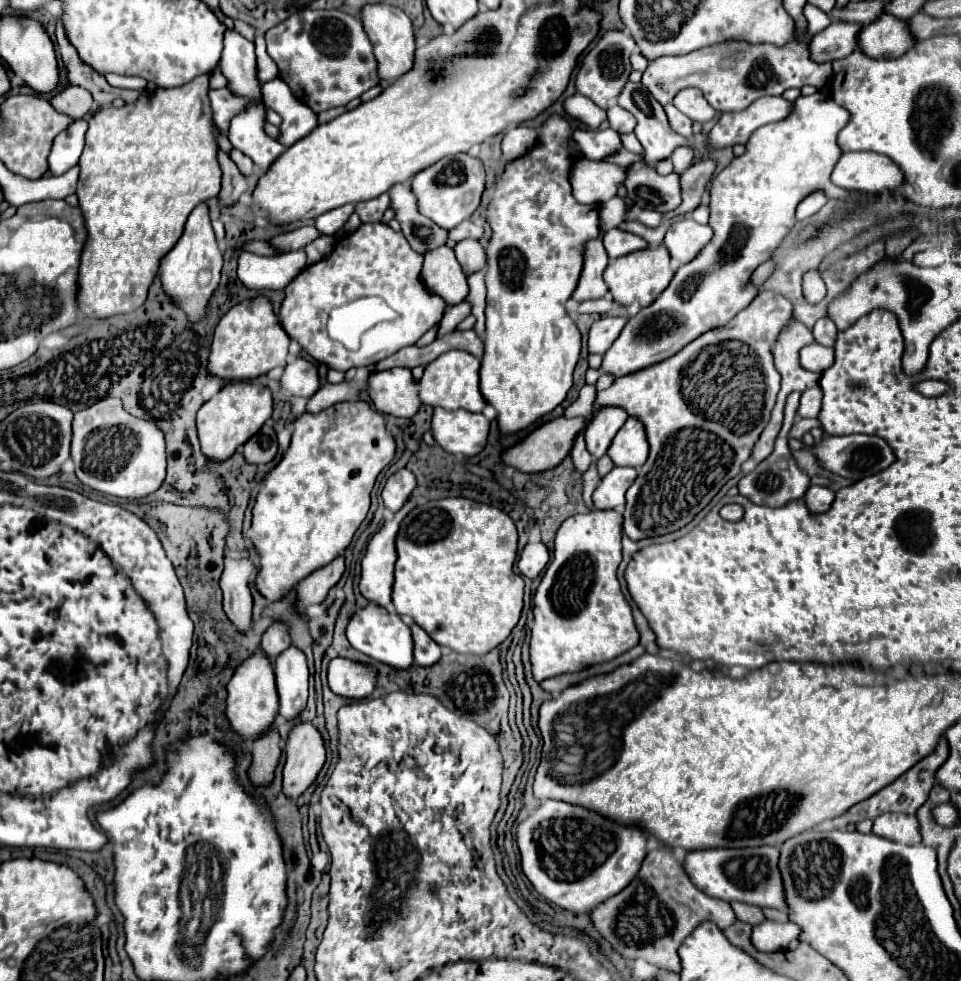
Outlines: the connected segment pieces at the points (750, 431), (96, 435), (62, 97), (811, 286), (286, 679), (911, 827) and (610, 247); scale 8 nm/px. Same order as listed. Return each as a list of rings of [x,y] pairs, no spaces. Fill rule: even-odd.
[[[759,292],[729,324],[701,334],[675,356],[657,362],[657,366],[617,378],[611,388],[597,394],[595,406],[625,408],[629,416],[637,416],[643,422],[649,440],[649,458],[627,490],[627,506],[623,512],[623,528],[631,540],[661,536],[683,528],[711,502],[727,480],[741,472],[741,464],[751,456],[775,406],[781,376],[775,370],[771,350],[791,318],[793,304],[785,296],[777,292]]]
[[[103,398],[73,416],[71,458],[85,486],[117,498],[143,498],[165,480],[165,434],[155,422],[125,412],[119,398]]]
[[[71,86],[71,88],[67,88],[65,92],[57,94],[57,96],[51,100],[51,104],[53,104],[57,110],[61,110],[63,114],[81,118],[81,116],[87,114],[87,110],[91,108],[93,98],[91,98],[89,90],[79,88],[79,86]]]
[[[811,270],[804,275],[802,288],[808,302],[819,302],[826,296],[826,286],[818,270]]]
[[[289,646],[275,662],[275,678],[279,692],[279,714],[287,720],[295,718],[307,702],[307,658],[297,646]]]
[[[887,812],[873,820],[873,832],[877,836],[889,838],[901,844],[919,844],[921,830],[919,820],[915,814],[901,814],[901,812]]]
[[[619,228],[609,230],[603,236],[603,244],[605,244],[605,250],[607,250],[609,258],[619,258],[619,256],[625,256],[629,252],[635,252],[635,250],[641,250],[641,248],[647,246],[647,242],[641,236],[619,230]]]

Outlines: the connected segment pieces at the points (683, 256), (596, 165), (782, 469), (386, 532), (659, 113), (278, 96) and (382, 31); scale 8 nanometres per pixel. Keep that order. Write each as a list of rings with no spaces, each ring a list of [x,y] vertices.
[[[687,218],[677,224],[673,224],[667,234],[667,250],[671,254],[671,260],[677,266],[683,266],[697,258],[703,246],[707,246],[713,238],[713,228],[697,224],[695,220]]]
[[[579,160],[573,168],[573,196],[581,204],[601,204],[611,196],[617,196],[617,188],[623,186],[625,174],[629,174],[629,166],[613,166],[611,162],[593,162]]]
[[[787,432],[779,434],[779,438],[775,440],[775,448],[773,452],[757,464],[757,468],[749,474],[745,474],[741,480],[739,480],[739,494],[749,498],[753,504],[763,504],[763,506],[771,506],[771,508],[777,508],[777,506],[785,506],[789,500],[795,500],[795,498],[803,498],[807,488],[809,488],[809,476],[795,464],[795,458],[787,446]]]
[[[411,496],[405,506],[395,514],[393,520],[387,520],[383,528],[373,534],[373,538],[367,544],[365,556],[361,560],[361,580],[359,590],[361,594],[379,606],[387,606],[391,602],[391,586],[393,586],[393,566],[397,560],[397,548],[395,538],[397,530],[409,514],[417,506],[417,500]]]
[[[627,82],[625,88],[621,90],[621,94],[617,96],[617,104],[629,112],[633,112],[633,116],[637,118],[637,128],[635,128],[635,136],[637,140],[641,142],[641,146],[645,148],[645,154],[643,154],[643,160],[647,160],[647,164],[655,164],[663,158],[669,158],[671,152],[681,146],[681,144],[693,144],[691,140],[675,134],[671,128],[669,128],[669,122],[667,122],[667,116],[665,116],[665,110],[663,106],[649,94],[649,90],[645,90],[643,84],[633,84],[633,82]]]
[[[281,78],[265,82],[261,86],[261,92],[267,108],[275,110],[283,118],[281,138],[279,138],[281,144],[291,146],[293,142],[307,136],[313,128],[317,128],[319,124],[317,114],[307,104],[297,100]]]
[[[369,4],[369,6],[363,6],[361,22],[363,22],[363,30],[365,30],[365,34],[367,34],[367,38],[369,38],[371,46],[373,46],[379,78],[393,82],[401,74],[411,70],[411,66],[413,66],[413,52],[415,52],[413,28],[411,28],[409,16],[401,8],[389,6],[389,4]]]

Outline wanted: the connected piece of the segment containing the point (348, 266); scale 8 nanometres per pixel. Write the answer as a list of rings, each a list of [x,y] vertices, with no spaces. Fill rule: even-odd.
[[[361,224],[359,230],[345,236],[329,258],[307,266],[293,282],[285,288],[285,300],[281,304],[281,324],[291,338],[297,338],[303,350],[309,352],[317,362],[325,362],[329,368],[349,370],[369,364],[395,354],[405,346],[413,346],[427,330],[437,326],[449,306],[445,300],[437,298],[431,290],[425,290],[421,282],[421,264],[423,256],[417,254],[401,232],[393,232],[387,224]],[[361,296],[379,296],[383,298],[399,316],[391,322],[381,322],[367,332],[359,350],[347,350],[341,342],[327,336],[329,312],[337,304],[353,302]]]

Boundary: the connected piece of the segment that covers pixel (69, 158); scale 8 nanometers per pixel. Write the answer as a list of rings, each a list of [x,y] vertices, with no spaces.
[[[75,120],[69,130],[61,132],[51,148],[49,154],[49,172],[53,176],[65,174],[69,168],[73,168],[79,162],[79,156],[83,152],[83,136],[87,130],[85,120]]]

